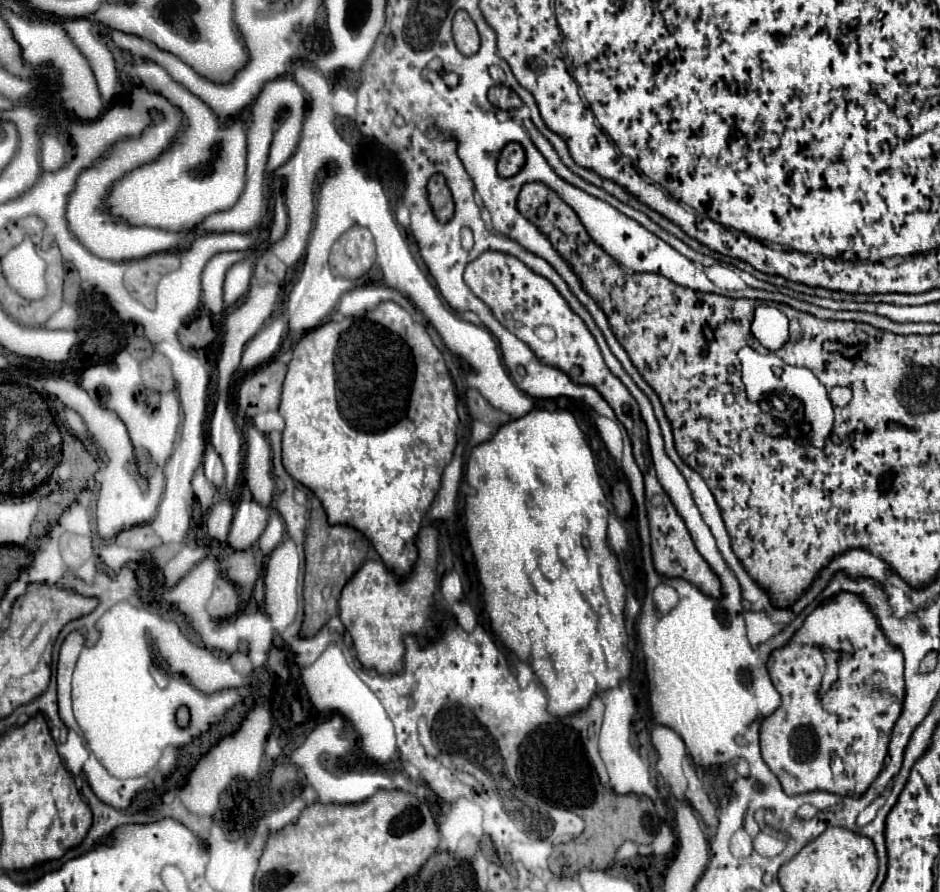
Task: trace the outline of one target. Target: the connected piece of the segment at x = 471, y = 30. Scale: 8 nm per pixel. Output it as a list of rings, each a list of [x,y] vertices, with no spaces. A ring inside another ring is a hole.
[[[458,11],[452,21],[452,33],[454,33],[454,43],[462,55],[474,55],[480,47],[480,37],[476,31],[474,21],[466,11]]]

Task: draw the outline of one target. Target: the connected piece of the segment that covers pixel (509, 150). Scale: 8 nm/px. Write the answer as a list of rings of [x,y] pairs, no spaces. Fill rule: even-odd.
[[[508,143],[502,153],[500,153],[500,159],[498,159],[498,173],[502,177],[512,177],[516,175],[522,167],[524,167],[524,161],[526,161],[526,155],[524,155],[524,149],[518,145],[518,143]]]

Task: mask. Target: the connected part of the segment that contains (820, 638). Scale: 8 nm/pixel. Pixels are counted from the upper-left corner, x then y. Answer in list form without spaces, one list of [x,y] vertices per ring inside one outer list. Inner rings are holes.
[[[840,593],[832,601],[824,601],[806,617],[804,625],[790,639],[790,643],[772,653],[768,661],[768,671],[774,687],[782,695],[782,705],[776,709],[776,713],[768,715],[762,721],[760,749],[764,763],[780,779],[782,789],[788,795],[802,795],[808,791],[828,791],[854,797],[862,795],[884,767],[890,733],[902,713],[904,701],[902,653],[886,641],[868,605],[854,593]],[[842,641],[852,643],[854,655],[840,659],[838,683],[834,683],[830,691],[820,697],[818,691],[824,675],[824,657],[820,645],[840,649]]]

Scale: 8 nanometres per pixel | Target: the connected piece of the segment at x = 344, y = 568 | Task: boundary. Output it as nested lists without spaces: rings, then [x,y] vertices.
[[[312,497],[310,511],[310,527],[306,533],[306,573],[304,573],[304,621],[300,629],[300,637],[314,637],[330,617],[338,613],[338,599],[348,583],[348,579],[360,569],[366,559],[366,551],[370,541],[356,529],[346,525],[328,525],[322,503]]]

